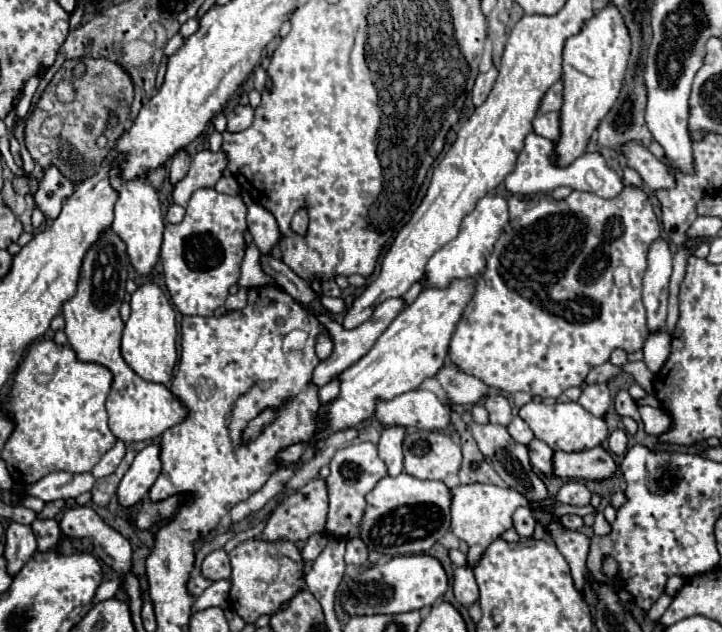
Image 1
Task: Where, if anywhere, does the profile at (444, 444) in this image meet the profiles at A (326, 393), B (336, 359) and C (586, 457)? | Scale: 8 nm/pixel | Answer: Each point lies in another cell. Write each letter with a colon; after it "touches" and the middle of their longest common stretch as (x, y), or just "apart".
A: apart
B: apart
C: apart

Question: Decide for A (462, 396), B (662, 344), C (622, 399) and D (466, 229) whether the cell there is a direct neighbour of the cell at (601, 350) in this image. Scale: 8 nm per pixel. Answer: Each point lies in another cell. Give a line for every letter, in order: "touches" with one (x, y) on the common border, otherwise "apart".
A: touches (471, 375)
B: touches (644, 340)
C: apart
D: touches (498, 237)

